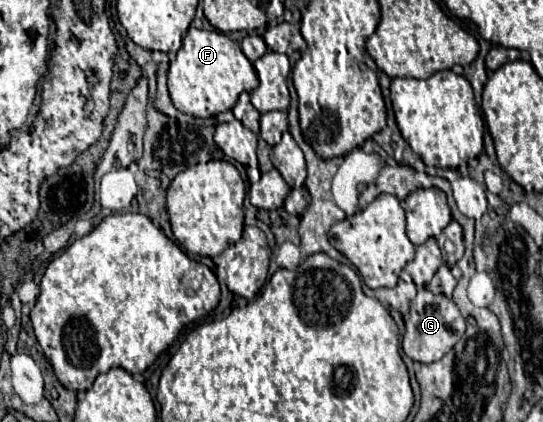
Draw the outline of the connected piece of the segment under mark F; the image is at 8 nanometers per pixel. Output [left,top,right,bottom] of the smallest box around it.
[168,27,258,119]

